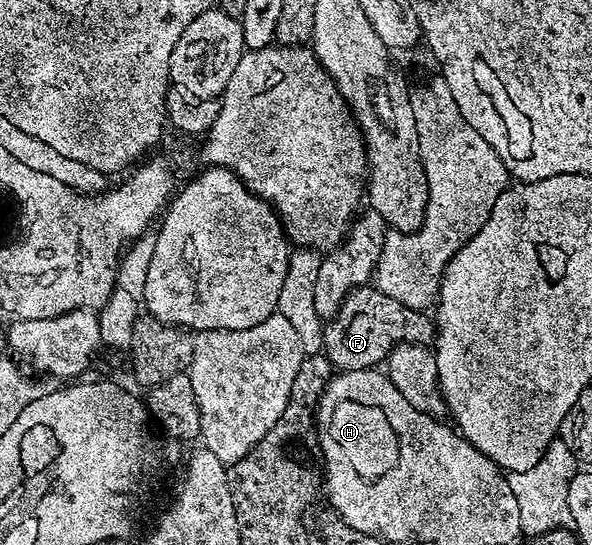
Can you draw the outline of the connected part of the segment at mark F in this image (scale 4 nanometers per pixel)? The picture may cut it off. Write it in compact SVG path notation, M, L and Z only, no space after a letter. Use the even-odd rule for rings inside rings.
M360 286L347 295L336 316L322 329L322 351L339 372L365 371L382 365L399 344L430 345L435 338L435 321L426 311L418 312L381 294L374 286Z

